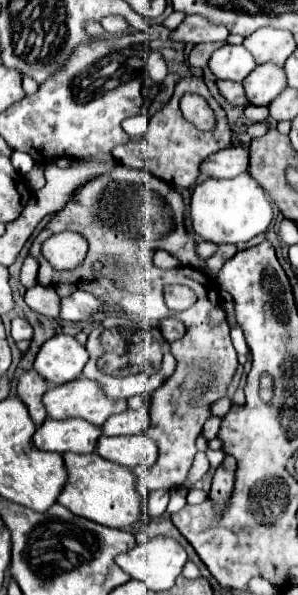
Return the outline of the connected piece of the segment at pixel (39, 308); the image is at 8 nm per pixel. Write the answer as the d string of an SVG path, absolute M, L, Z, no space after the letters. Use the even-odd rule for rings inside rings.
M35 284L33 288L27 290L25 294L25 302L29 308L33 308L35 312L49 316L49 318L59 318L59 296L52 286L39 286Z

